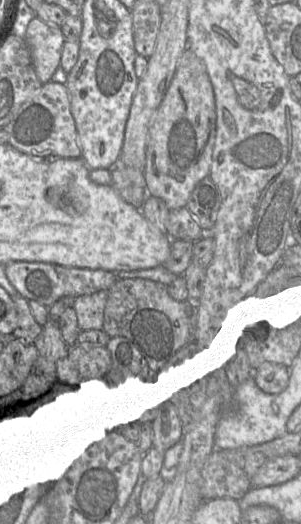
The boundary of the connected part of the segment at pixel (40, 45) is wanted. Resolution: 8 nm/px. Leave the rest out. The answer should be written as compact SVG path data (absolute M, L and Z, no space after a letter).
M35 16L27 26L24 40L30 50L37 78L42 84L49 82L60 66L65 42L60 27L46 23Z

